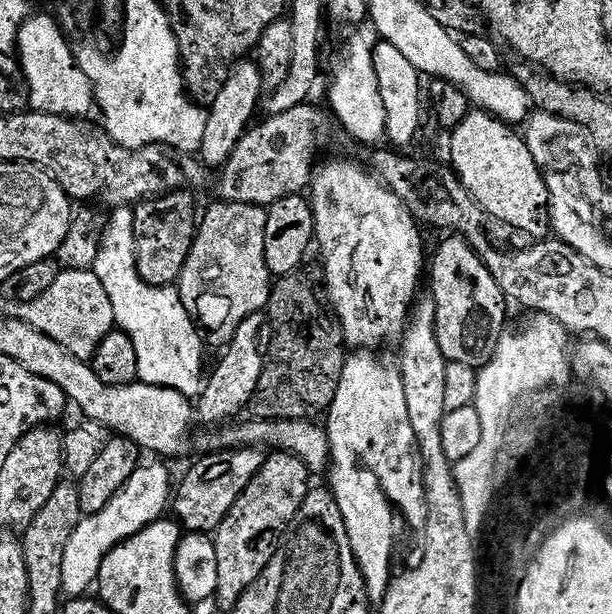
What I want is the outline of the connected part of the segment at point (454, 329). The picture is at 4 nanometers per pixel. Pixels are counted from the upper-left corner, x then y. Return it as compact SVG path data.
M461 236L446 237L450 238L439 244L434 263L428 266L428 282L434 285L432 297L436 304L436 336L440 340L440 352L444 352L447 362L481 368L492 360L507 333L508 299L470 243Z

